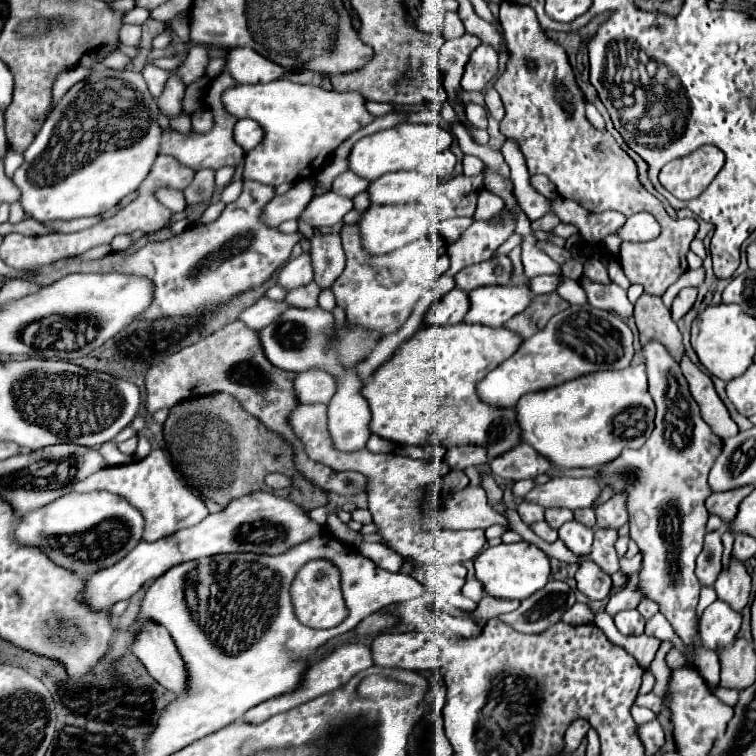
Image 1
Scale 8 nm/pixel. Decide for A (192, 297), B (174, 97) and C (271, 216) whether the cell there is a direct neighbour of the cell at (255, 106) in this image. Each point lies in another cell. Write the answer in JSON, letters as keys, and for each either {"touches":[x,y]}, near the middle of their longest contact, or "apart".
{"A":{"touches":[259,182]},"B":"apart","C":{"touches":[302,179]}}

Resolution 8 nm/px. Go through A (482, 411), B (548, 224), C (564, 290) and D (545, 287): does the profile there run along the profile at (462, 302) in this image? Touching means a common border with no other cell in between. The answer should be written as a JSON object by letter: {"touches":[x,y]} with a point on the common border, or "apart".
{"A":{"touches":[443,324]},"B":"apart","C":"apart","D":"apart"}

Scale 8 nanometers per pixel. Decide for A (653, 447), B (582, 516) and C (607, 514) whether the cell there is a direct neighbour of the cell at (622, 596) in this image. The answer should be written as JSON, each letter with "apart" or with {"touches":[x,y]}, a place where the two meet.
{"A":{"touches":[639,586]},"B":"apart","C":"apart"}

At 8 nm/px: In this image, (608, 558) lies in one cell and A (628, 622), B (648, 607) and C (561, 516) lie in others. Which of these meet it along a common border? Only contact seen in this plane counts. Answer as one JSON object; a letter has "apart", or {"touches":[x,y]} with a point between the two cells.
{"A":"apart","B":"apart","C":"apart"}

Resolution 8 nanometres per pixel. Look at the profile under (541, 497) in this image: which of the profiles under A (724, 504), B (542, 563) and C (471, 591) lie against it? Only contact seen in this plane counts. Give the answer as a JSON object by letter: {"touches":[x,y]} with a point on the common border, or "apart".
{"A":"apart","B":"apart","C":"apart"}

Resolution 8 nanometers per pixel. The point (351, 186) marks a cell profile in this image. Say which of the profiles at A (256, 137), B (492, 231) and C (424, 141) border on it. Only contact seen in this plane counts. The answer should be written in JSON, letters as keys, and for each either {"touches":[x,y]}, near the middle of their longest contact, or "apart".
{"A":"apart","B":"apart","C":{"touches":[359,175]}}

